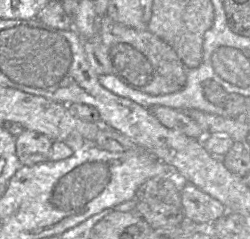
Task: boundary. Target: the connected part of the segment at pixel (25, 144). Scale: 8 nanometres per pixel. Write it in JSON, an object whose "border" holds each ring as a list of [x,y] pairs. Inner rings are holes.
{"border":[[[24,130],[16,138],[16,154],[23,166],[34,166],[48,160],[53,141],[47,136]]]}

